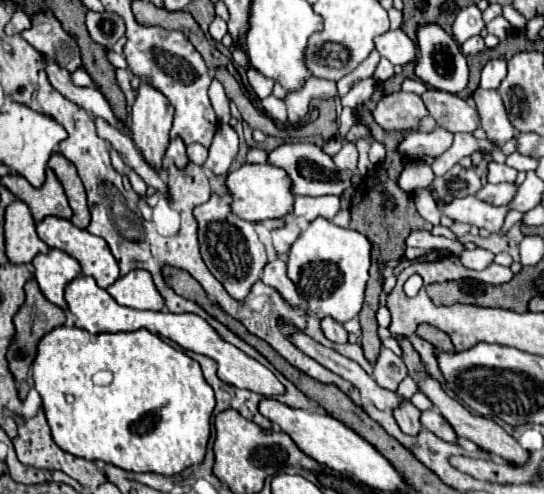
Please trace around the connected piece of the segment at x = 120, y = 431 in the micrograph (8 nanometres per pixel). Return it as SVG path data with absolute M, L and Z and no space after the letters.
M55 327L39 343L31 375L33 387L43 399L43 411L53 441L75 457L105 461L125 471L149 471L159 475L181 473L191 465L199 465L205 457L215 407L213 389L203 379L197 361L147 329L91 335L79 327Z

